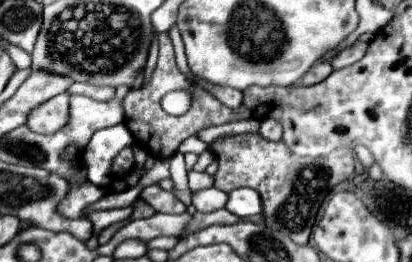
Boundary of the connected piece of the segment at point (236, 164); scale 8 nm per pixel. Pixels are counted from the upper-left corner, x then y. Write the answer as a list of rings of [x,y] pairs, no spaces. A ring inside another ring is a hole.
[[[239,134],[215,140],[211,150],[219,160],[215,188],[223,192],[231,192],[239,186],[255,188],[261,194],[267,224],[287,234],[297,244],[307,244],[323,198],[335,184],[353,174],[353,152],[347,148],[339,148],[323,158],[303,158],[295,156],[283,142],[269,142],[259,134]]]

